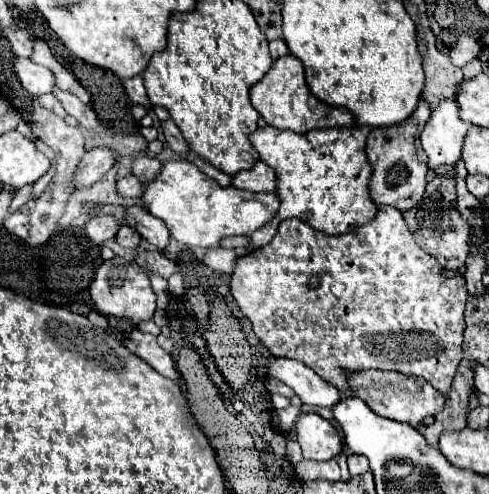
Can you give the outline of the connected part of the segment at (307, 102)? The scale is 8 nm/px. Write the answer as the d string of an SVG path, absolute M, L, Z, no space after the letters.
M292 54L274 60L272 68L264 74L264 78L250 88L250 100L252 106L260 112L260 116L278 130L292 130L304 134L314 128L342 128L354 124L352 114L346 108L332 108L312 96L304 82L302 62Z

